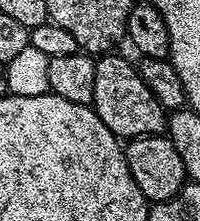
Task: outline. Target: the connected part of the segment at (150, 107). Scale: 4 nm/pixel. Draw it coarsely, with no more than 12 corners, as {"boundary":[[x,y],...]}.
{"boundary":[[118,52],[94,63],[95,112],[120,140],[166,134],[167,111]]}

